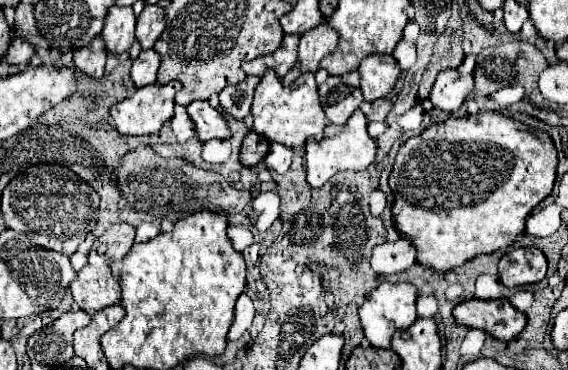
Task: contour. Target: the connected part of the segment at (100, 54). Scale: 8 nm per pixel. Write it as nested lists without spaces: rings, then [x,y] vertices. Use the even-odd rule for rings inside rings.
[[[97,35],[97,39],[93,39],[93,43],[89,47],[73,51],[75,67],[79,71],[85,71],[91,77],[103,75],[105,59],[107,59],[107,51],[105,51],[105,41],[101,39],[101,35]]]

